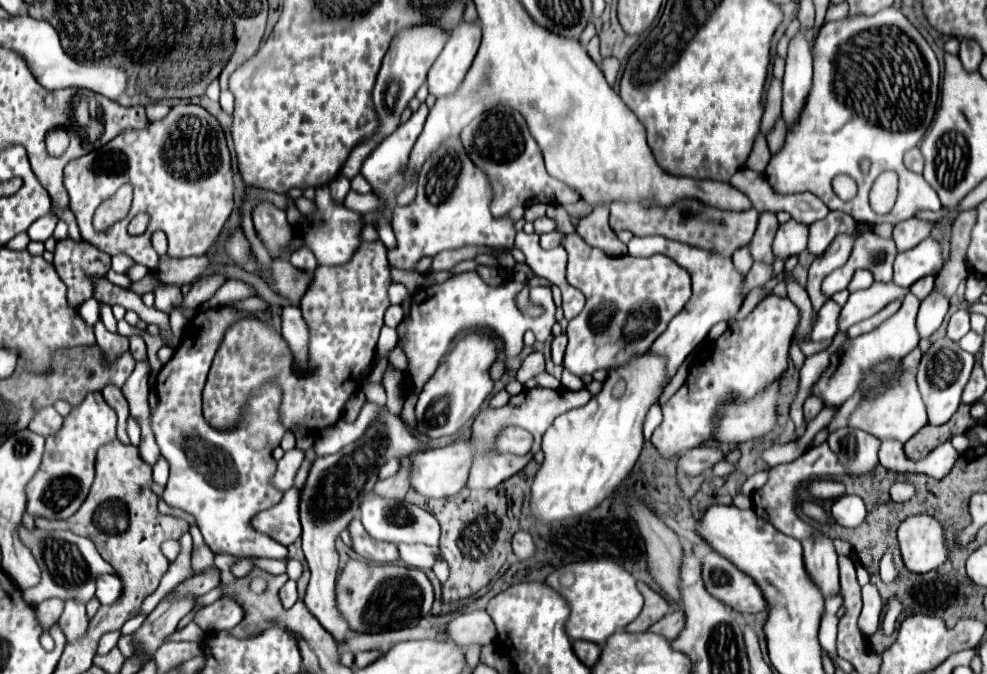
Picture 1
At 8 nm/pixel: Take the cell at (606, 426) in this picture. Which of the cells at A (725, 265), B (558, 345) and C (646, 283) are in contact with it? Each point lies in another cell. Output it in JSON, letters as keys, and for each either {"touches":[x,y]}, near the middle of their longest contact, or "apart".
{"A":{"touches":[665,361]},"B":"apart","C":{"touches":[629,359]}}

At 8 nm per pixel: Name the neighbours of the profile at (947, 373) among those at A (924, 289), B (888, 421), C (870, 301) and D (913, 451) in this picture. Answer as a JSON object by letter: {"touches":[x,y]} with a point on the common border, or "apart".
{"A":"apart","B":{"touches":[921,397]},"C":"apart","D":{"touches":[937,425]}}

